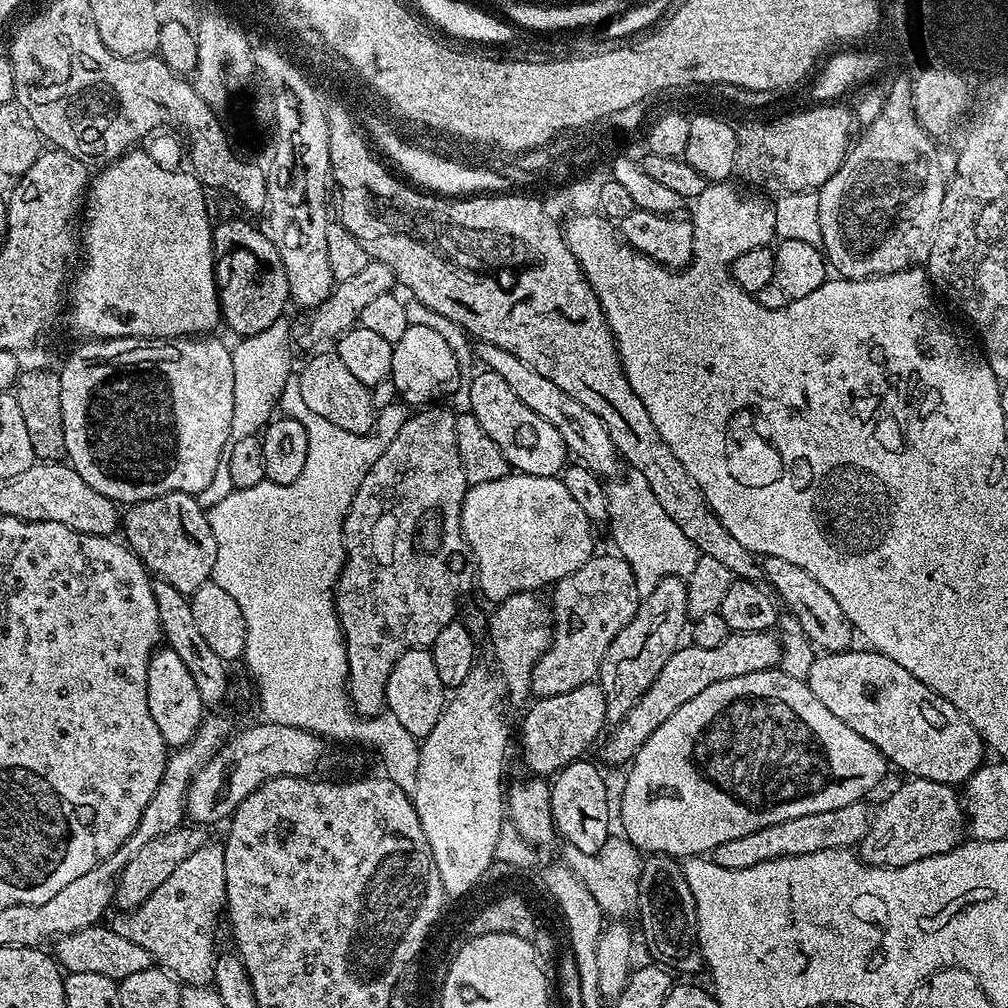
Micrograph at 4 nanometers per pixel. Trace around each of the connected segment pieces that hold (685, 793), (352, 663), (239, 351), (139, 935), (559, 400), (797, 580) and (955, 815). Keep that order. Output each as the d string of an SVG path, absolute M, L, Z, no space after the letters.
M769 670L754 674L742 674L738 678L726 678L726 682L714 682L714 686L706 686L706 690L702 690L702 694L690 698L690 702L686 702L686 706L678 706L678 710L674 710L674 714L670 714L670 718L666 718L666 722L662 722L662 726L658 726L658 730L654 730L654 734L650 734L650 738L646 738L646 742L642 742L642 746L632 757L628 770L628 781L625 782L624 793L620 796L620 824L624 827L622 832L627 840L644 854L659 854L673 858L700 858L711 853L712 849L722 846L722 842L731 842L733 838L742 838L742 834L754 834L754 830L765 828L774 822L786 822L786 818L802 818L802 814L822 814L822 810L838 810L838 806L859 804L865 799L864 795L867 792L874 791L883 782L884 775L890 772L890 765L878 750L878 746L874 746L874 742L862 738L862 734L850 730L850 726L846 726L846 722L842 722L842 718L834 718L834 714L830 714L830 710L826 710L826 706L822 706L822 702L818 702L818 698L814 698L808 683L798 678L790 678L782 671Z
M440 402L413 411L406 423L398 430L398 434L394 434L394 438L388 441L386 450L370 466L366 478L362 478L362 486L358 486L358 494L354 494L354 502L350 502L350 510L344 519L344 568L340 571L334 595L336 613L340 619L340 628L344 631L344 645L348 655L348 698L353 709L365 718L378 716L385 711L384 687L390 678L390 670L394 670L394 662L398 662L398 658L402 658L406 650L431 646L434 638L438 638L442 626L457 619L458 609L465 599L463 596L474 588L474 565L470 559L468 543L464 541L460 529L462 502L470 485L462 470L462 458L458 454L456 417L457 413L453 409Z
M287 319L275 320L258 334L245 336L234 344L231 362L234 365L234 413L231 423L231 441L222 448L214 480L206 489L196 494L199 505L205 510L213 508L226 498L234 488L230 477L232 441L257 435L273 417L279 405L280 395L286 386L286 378L294 374L292 368L292 340L288 337Z
M209 842L179 863L174 874L142 902L142 906L131 909L114 924L122 938L130 938L152 956L153 961L165 972L171 972L181 985L199 984L208 986L215 978L218 959L216 952L216 927L222 924L222 913L226 908L224 891L224 846L220 842Z
M480 342L475 346L477 358L484 363L481 365L506 381L506 386L510 386L510 390L514 390L514 394L518 394L518 398L522 398L522 402L526 402L526 406L530 406L530 410L538 414L538 418L546 418L546 422L550 422L550 426L554 426L554 430L562 434L564 445L579 463L586 465L601 478L612 478L619 473L616 471L622 468L620 455L614 442L610 442L610 434L606 434L606 426L602 426L602 418L598 418L598 414L586 410L582 402L574 402L574 398L570 398L566 390L558 390L558 386L554 386L550 378L542 378L538 370L497 344Z
M773 556L763 561L762 568L766 573L766 580L768 576L767 583L778 597L779 603L783 607L785 604L792 611L793 618L801 624L797 625L803 629L808 639L821 653L846 652L853 647L854 629L851 622L846 618L846 614L842 614L842 606L834 602L834 594L830 594L830 590L826 590L826 586L822 586L822 582L814 578L814 574L806 574L802 566L794 562L786 562L786 558Z
M915 778L905 779L905 784L900 784L877 808L871 813L868 821L868 829L863 838L860 839L858 845L858 855L865 864L871 864L874 868L897 868L898 866L910 866L910 862L922 862L922 858L930 858L931 856L941 856L943 852L949 852L951 848L957 848L966 836L966 817L964 814L964 806L961 797L958 795L957 789L950 784L942 782L930 782L929 780L917 780Z

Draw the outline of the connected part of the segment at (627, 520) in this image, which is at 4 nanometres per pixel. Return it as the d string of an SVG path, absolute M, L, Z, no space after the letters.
M636 476L633 484L627 484L626 481L620 479L609 479L606 484L608 520L610 525L612 524L612 540L616 543L615 551L627 562L630 570L634 570L634 582L638 586L638 594L643 598L650 594L650 590L654 590L654 586L658 586L658 582L662 582L662 578L667 576L686 578L694 574L694 566L698 566L698 558L701 554L694 546L694 542L690 542L690 538L686 538L686 534L682 534L682 529L671 520L670 514L662 510L662 505L658 503L654 490L648 488L646 478Z

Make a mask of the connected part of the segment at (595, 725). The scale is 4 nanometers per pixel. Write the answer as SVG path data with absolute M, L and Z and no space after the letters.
M596 682L578 686L578 690L566 690L566 694L541 696L535 703L536 705L525 714L524 721L520 724L520 752L524 755L525 766L532 771L529 773L540 778L551 777L566 765L581 759L585 755L584 748L590 747L592 743L595 745L601 739L605 731L604 724L609 721L606 714L606 694Z

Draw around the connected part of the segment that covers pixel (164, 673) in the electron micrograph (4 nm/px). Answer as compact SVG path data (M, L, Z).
M167 646L157 647L150 658L150 666L146 674L146 702L150 706L150 718L154 718L154 726L158 726L165 745L169 749L182 748L191 742L205 723L206 705L198 694L198 686L194 686L194 677L190 675L190 670L186 670L182 658L178 658L178 654L174 654L174 650Z

